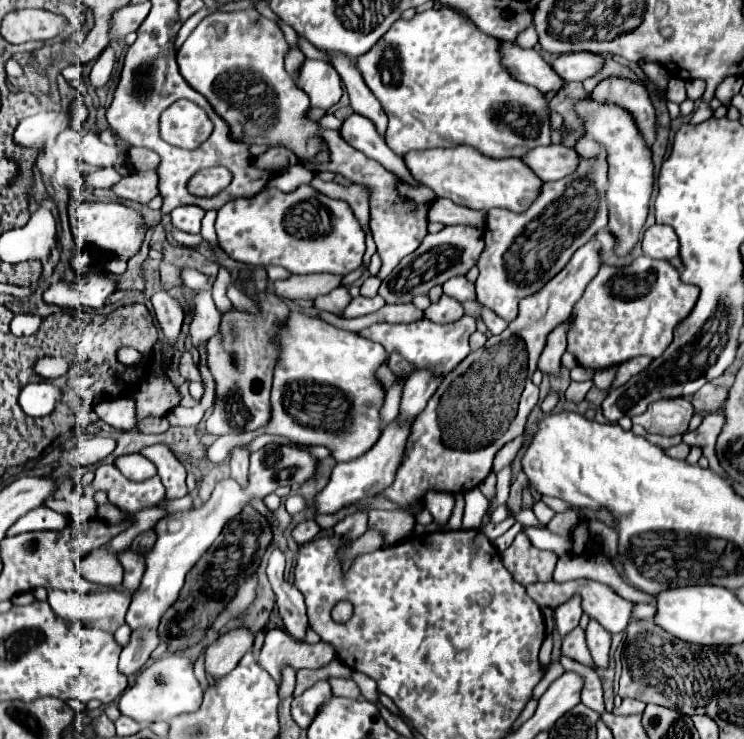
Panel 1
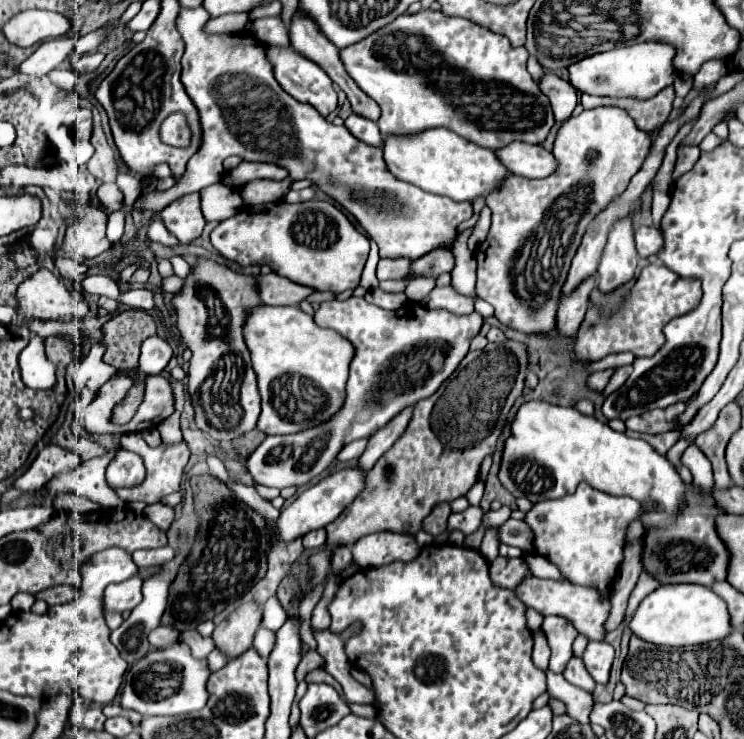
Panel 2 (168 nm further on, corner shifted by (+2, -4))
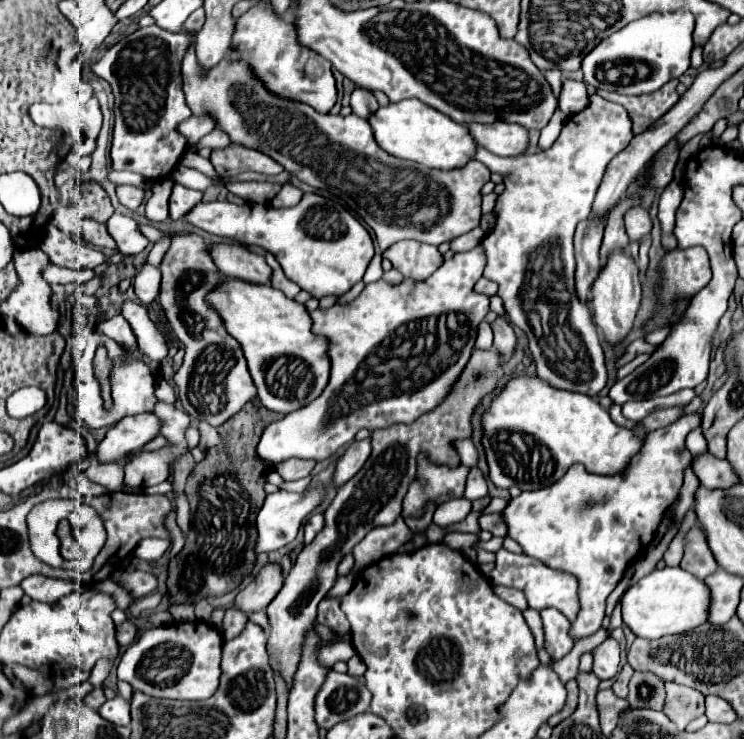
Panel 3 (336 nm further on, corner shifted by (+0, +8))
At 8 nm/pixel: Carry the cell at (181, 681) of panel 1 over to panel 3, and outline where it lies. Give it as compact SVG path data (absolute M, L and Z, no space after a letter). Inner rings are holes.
M201 620L149 628L125 650L117 666L117 676L155 698L207 700L219 688L221 648L223 638L219 630Z

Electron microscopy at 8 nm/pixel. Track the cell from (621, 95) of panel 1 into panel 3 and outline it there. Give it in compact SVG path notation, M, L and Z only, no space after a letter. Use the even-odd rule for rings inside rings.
M591 96L587 110L571 116L559 138L549 150L537 154L523 154L519 158L497 156L485 148L477 148L473 158L483 162L491 172L503 176L505 192L497 198L495 212L497 224L485 236L483 246L487 254L485 278L499 284L499 296L505 304L509 322L521 328L529 340L529 352L537 366L537 376L561 390L573 390L587 396L597 396L607 382L607 370L603 360L603 348L599 344L597 328L591 320L589 308L579 300L575 292L575 256L573 256L573 234L581 220L589 218L595 192L601 184L601 176L609 160L621 152L633 138L631 120L623 106Z

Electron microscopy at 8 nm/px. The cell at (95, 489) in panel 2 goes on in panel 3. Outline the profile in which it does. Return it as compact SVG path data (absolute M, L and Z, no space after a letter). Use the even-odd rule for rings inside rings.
M153 412L127 416L119 424L115 424L105 440L97 446L95 462L113 462L131 452L141 450L147 442L151 442L161 430L161 420Z

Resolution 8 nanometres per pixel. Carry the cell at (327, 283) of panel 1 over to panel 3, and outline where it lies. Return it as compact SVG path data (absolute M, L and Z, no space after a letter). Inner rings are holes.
M209 244L209 254L217 270L231 278L241 278L257 284L269 284L271 268L267 266L265 258L249 252L247 246L241 244Z

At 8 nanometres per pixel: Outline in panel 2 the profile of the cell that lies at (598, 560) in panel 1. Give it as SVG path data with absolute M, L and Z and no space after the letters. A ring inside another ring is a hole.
M523 554L523 558L533 568L533 576L537 576L537 578L551 578L551 580L557 580L557 582L565 582L567 580L561 574L561 570L553 562L549 562L547 558L537 556L537 554Z

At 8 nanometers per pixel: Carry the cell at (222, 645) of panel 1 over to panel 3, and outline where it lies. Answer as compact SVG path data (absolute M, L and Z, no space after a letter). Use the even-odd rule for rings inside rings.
M265 564L259 570L259 574L251 580L251 584L237 594L233 606L247 614L253 610L263 610L283 588L283 582L285 582L283 568L279 564Z

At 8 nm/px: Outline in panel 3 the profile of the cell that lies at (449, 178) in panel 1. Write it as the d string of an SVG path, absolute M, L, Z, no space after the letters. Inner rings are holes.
M415 98L381 106L375 114L369 116L367 122L371 124L373 136L383 150L405 160L427 164L429 168L461 168L473 158L477 148L465 126L453 122L441 112L435 112L429 106L423 106Z

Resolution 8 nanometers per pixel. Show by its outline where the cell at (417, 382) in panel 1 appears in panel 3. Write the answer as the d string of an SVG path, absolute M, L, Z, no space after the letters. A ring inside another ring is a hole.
M355 440L345 450L345 454L337 460L337 466L335 466L335 472L333 472L333 486L339 488L347 480L351 480L363 468L363 464L369 458L369 454L371 454L369 440L359 440L359 442Z

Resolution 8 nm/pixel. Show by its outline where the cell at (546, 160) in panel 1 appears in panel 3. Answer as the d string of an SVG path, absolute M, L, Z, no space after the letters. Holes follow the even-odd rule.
M471 122L469 134L485 150L499 156L519 156L527 150L527 130L519 124L493 122L493 124L475 124Z

